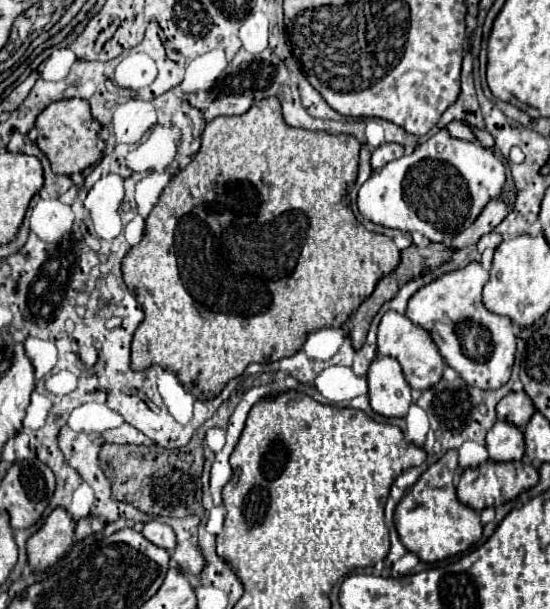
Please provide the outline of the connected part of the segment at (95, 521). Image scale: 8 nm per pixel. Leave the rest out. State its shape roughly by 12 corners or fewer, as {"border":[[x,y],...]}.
{"border":[[94,516],[76,524],[76,538],[102,532],[106,524]]}

